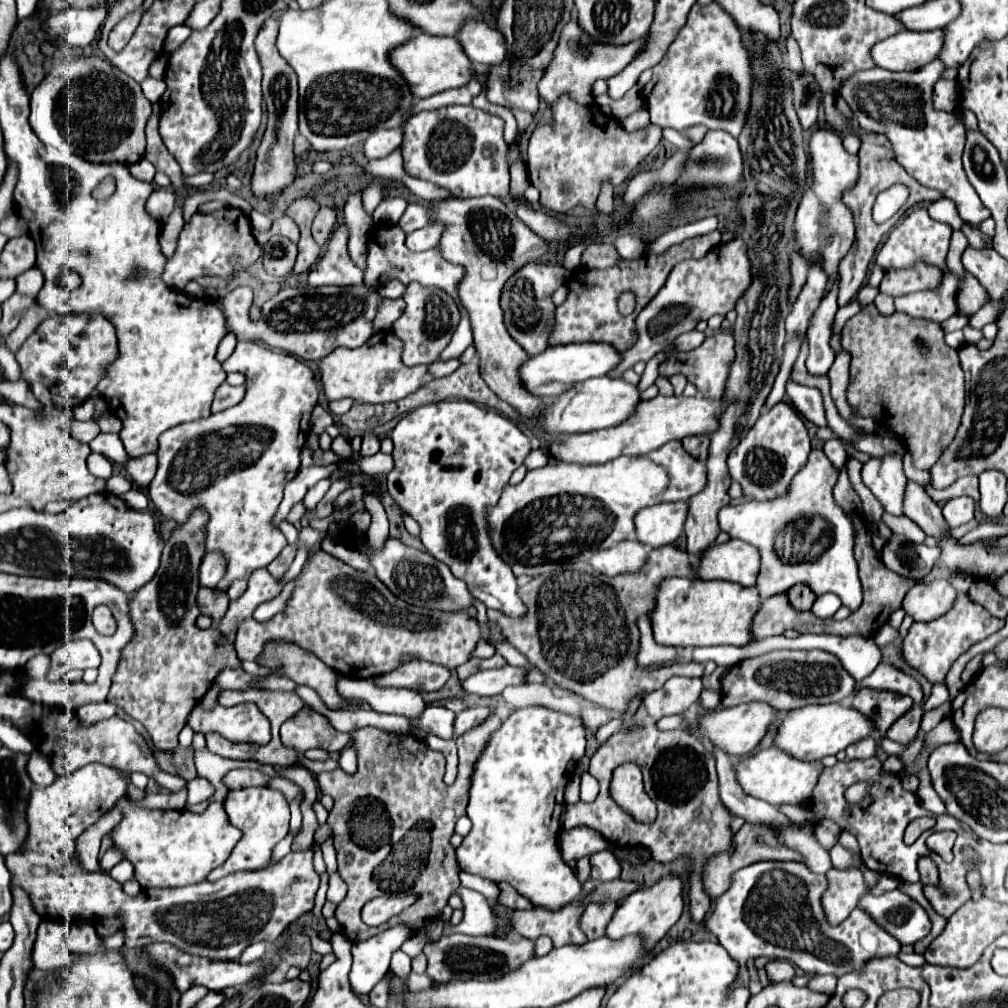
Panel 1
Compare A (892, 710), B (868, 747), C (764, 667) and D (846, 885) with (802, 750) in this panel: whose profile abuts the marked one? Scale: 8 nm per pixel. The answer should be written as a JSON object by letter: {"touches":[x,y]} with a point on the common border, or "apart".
{"A":{"touches":[865,717]},"B":{"touches":[859,740]},"C":{"touches":[814,704]},"D":"apart"}

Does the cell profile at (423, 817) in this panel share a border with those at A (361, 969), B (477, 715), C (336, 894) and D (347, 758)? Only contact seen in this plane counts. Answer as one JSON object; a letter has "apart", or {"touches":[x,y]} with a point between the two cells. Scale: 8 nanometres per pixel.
{"A":{"touches":[386,928]},"B":{"touches":[476,725]},"C":{"touches":[346,887]},"D":{"touches":[356,756]}}

